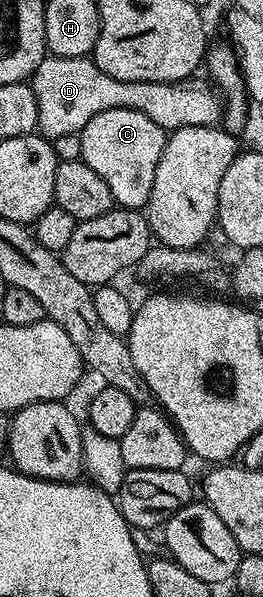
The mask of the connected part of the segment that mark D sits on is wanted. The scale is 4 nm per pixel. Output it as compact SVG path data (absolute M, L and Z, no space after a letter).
M47 56L39 68L35 68L31 85L37 105L37 130L50 140L80 134L87 120L95 120L99 112L107 112L111 108L131 108L135 112L143 112L143 116L155 120L155 124L167 132L179 128L215 126L223 118L222 95L204 77L194 76L183 82L115 80L115 76L107 76L107 72L103 72L103 68L99 68L89 56Z

